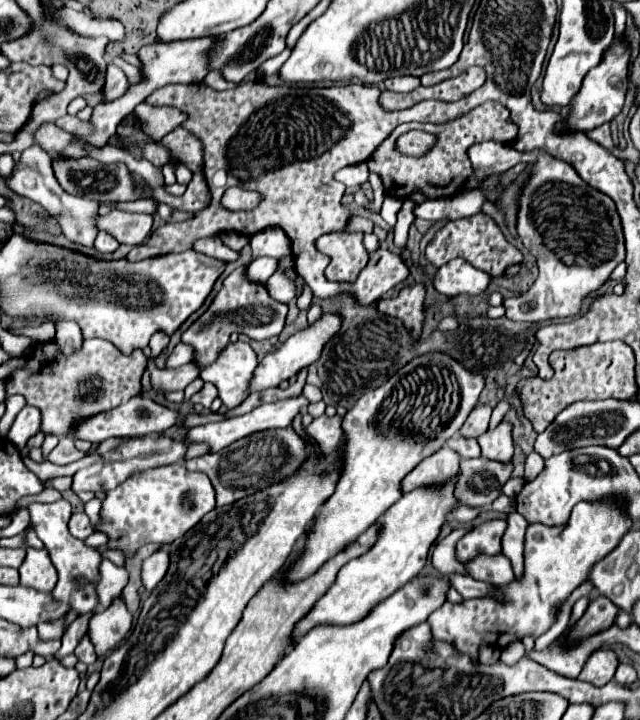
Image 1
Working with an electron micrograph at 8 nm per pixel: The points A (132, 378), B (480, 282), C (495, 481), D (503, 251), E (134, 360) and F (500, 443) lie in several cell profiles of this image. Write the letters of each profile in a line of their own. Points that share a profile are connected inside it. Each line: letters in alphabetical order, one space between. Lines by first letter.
A E
B
C
D
F

